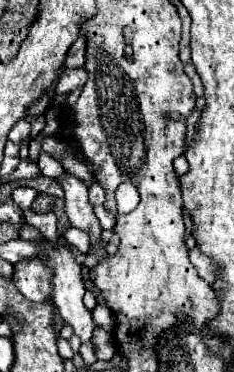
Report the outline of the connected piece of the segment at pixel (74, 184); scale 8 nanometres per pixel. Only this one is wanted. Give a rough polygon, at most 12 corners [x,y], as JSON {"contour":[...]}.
{"contour":[[71,173],[65,189],[71,227],[87,231],[91,249],[105,249],[103,227],[87,201],[87,185]]}

